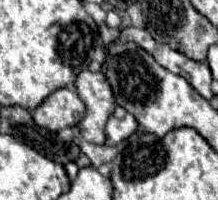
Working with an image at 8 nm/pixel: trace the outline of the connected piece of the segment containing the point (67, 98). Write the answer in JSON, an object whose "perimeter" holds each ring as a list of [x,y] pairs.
{"perimeter":[[[63,87],[53,91],[31,115],[39,127],[59,131],[63,127],[75,127],[81,115],[85,115],[85,105],[73,89]]]}

